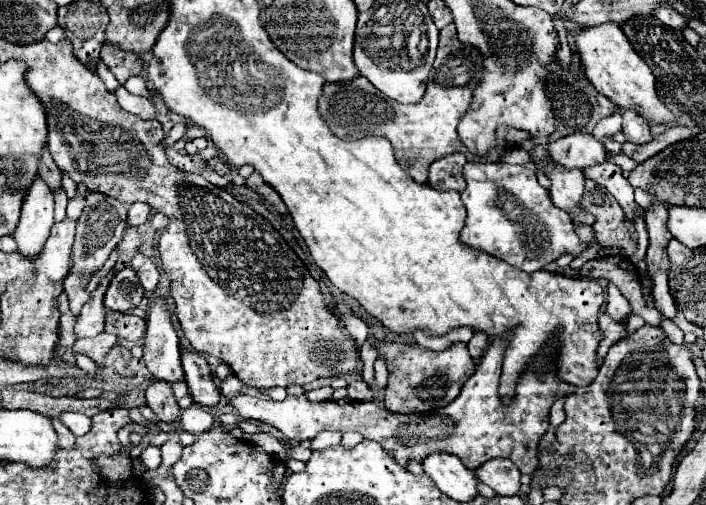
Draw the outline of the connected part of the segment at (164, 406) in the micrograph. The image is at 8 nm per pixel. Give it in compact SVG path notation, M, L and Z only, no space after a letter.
M155 382L145 392L145 404L153 410L159 422L171 424L179 418L177 400L171 394L171 386L167 382Z

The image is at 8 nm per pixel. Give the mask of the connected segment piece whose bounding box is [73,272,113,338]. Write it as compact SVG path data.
M113 272L107 274L107 278L99 284L99 288L91 294L91 300L83 306L81 314L77 316L75 320L75 326L73 326L73 332L75 332L75 338L85 338L85 336L95 336L99 332L103 332L105 328L105 308L103 308L103 296L105 296L105 290L109 286L109 280L111 280Z

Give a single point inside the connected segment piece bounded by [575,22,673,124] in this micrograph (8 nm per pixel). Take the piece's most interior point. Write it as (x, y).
(613, 67)

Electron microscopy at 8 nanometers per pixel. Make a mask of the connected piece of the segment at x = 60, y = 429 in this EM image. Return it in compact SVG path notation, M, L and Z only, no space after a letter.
M59 418L53 420L53 422L55 422L55 430L57 430L57 434L59 434L59 446L61 446L61 448L71 448L71 446L75 446L77 436L75 436L73 432L69 432L67 426L59 422Z

